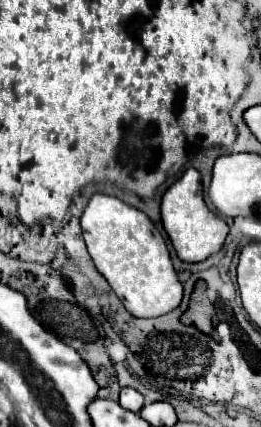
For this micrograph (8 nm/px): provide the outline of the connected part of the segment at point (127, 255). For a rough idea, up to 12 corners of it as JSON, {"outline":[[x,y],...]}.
{"outline":[[96,193],[82,235],[134,317],[182,301],[164,237],[146,213]]}

